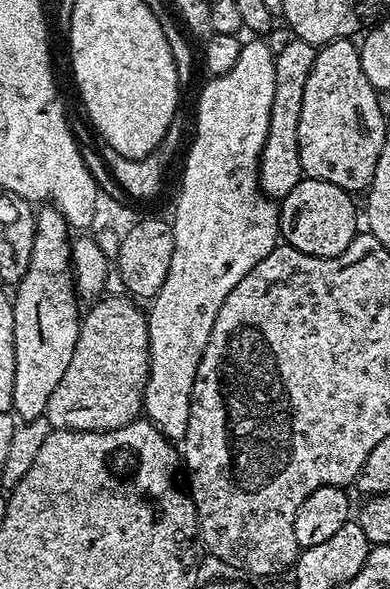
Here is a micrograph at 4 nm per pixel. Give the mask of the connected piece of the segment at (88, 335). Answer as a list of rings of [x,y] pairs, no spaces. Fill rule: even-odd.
[[[123,294],[110,295],[95,302],[92,305],[94,307],[83,314],[78,345],[74,345],[74,357],[70,357],[70,366],[67,367],[66,373],[62,373],[62,381],[58,381],[54,393],[50,393],[50,401],[43,415],[57,431],[122,429],[141,418],[144,409],[144,390],[148,380],[148,317],[139,302]]]

